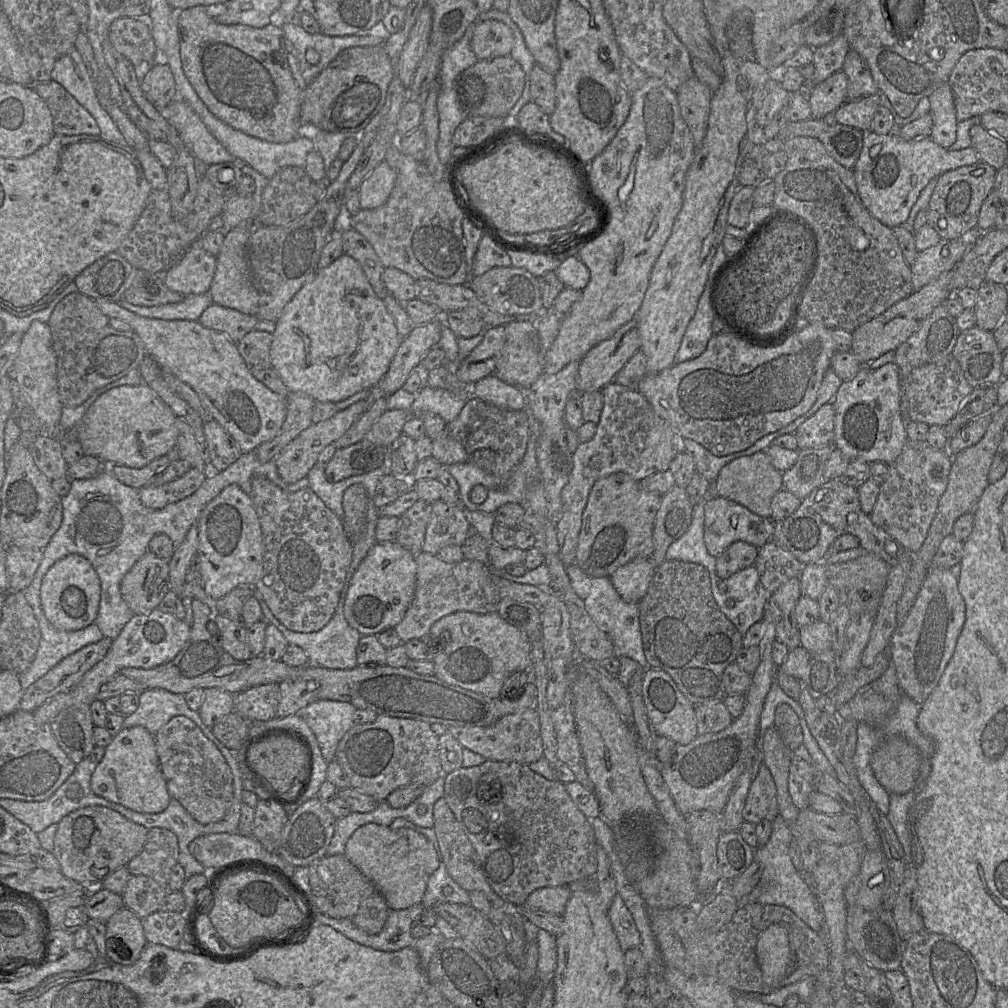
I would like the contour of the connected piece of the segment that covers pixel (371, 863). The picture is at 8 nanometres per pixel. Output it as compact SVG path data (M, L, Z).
M375 823L354 831L344 855L377 887L389 909L394 910L421 904L428 880L439 865L432 843L423 834L404 827L393 830Z

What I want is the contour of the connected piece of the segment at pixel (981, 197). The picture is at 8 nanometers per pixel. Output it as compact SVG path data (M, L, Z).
M977 161L940 175L927 207L927 224L942 239L956 239L974 232L977 229L981 206L993 190L996 172L997 170L987 163Z

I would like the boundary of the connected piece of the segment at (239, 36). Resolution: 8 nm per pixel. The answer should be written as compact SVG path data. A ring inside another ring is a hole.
M207 6L178 14L180 56L188 81L210 112L247 135L286 143L298 135L303 91L290 70L282 27L226 25L208 15Z

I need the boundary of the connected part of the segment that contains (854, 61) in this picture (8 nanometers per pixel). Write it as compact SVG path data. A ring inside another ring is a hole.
M851 49L847 53L842 71L848 78L847 101L859 100L876 93L880 95L869 67L856 51Z

